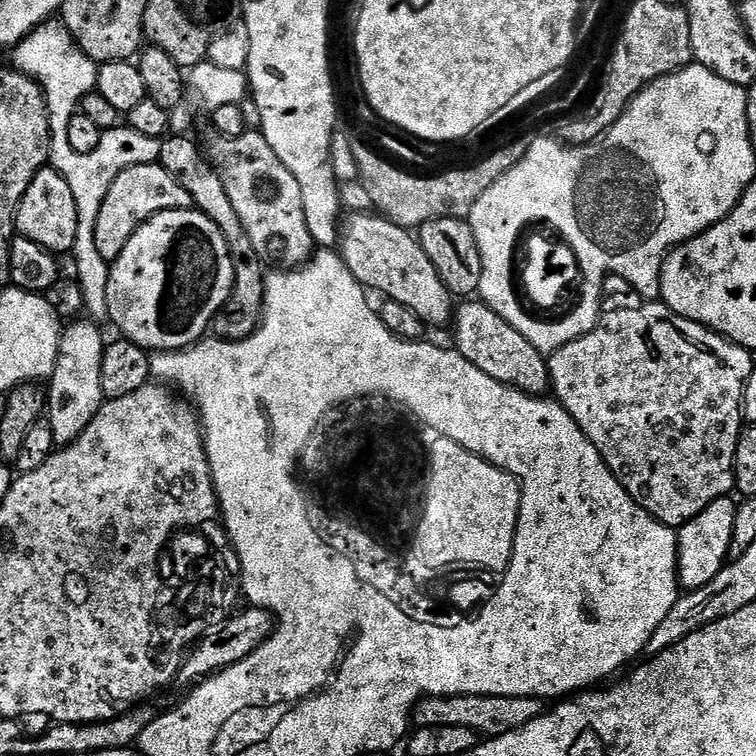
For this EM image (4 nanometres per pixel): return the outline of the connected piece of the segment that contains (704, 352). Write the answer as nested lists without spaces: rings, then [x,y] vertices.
[[[657,302],[652,308],[644,308],[644,312],[616,312],[616,316],[604,316],[604,324],[596,324],[596,328],[590,330],[590,334],[562,346],[547,357],[548,378],[551,391],[556,391],[555,399],[567,410],[570,418],[578,422],[582,434],[586,434],[586,438],[594,442],[598,454],[602,454],[606,466],[614,474],[614,478],[618,478],[620,485],[628,491],[630,498],[634,498],[634,502],[645,508],[658,522],[668,525],[673,530],[679,530],[687,520],[702,514],[702,510],[706,510],[710,502],[729,495],[735,489],[734,458],[742,431],[740,411],[744,408],[744,387],[752,376],[752,356],[753,353],[749,349],[724,339],[703,324],[696,324],[674,314],[664,303]]]

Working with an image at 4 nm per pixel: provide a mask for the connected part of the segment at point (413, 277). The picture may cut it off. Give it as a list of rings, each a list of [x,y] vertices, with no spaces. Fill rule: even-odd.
[[[353,212],[340,225],[338,251],[350,274],[354,274],[365,289],[372,292],[378,290],[387,299],[410,306],[425,326],[432,327],[433,324],[440,328],[443,324],[453,323],[452,291],[442,282],[442,278],[438,278],[434,262],[427,257],[419,239],[409,229],[398,226],[383,214]]]

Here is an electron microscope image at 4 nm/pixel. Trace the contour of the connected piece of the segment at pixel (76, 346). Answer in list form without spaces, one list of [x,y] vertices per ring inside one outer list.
[[[77,318],[61,331],[60,353],[46,388],[46,418],[50,422],[50,430],[54,430],[57,445],[74,443],[82,430],[90,426],[94,414],[98,414],[105,401],[100,383],[106,337],[100,332],[101,325],[88,318]]]

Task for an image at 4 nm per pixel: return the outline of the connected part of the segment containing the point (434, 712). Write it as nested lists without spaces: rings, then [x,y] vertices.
[[[490,694],[425,696],[412,709],[410,720],[416,728],[466,726],[466,730],[474,730],[481,737],[491,738],[510,734],[510,730],[518,730],[526,726],[526,722],[534,722],[534,718],[538,718],[545,710],[545,701],[539,700],[537,696],[491,696]]]

